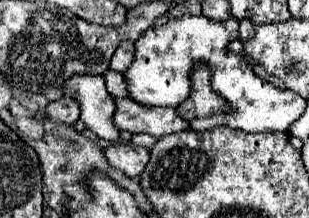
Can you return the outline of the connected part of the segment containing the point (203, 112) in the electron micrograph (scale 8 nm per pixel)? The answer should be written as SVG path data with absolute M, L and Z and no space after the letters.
M204 62L194 64L194 70L190 72L190 84L192 92L186 98L184 104L176 108L176 112L184 120L192 118L206 118L210 114L220 114L222 110L230 110L226 106L226 100L212 90L210 86L210 68Z

